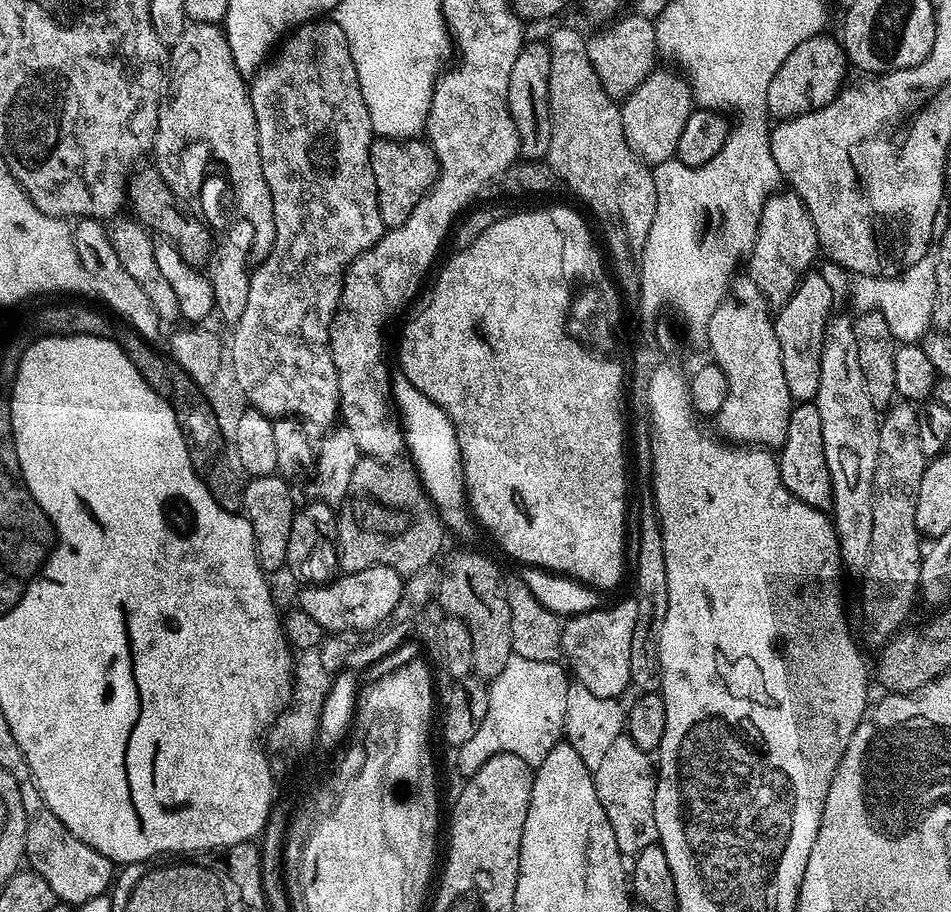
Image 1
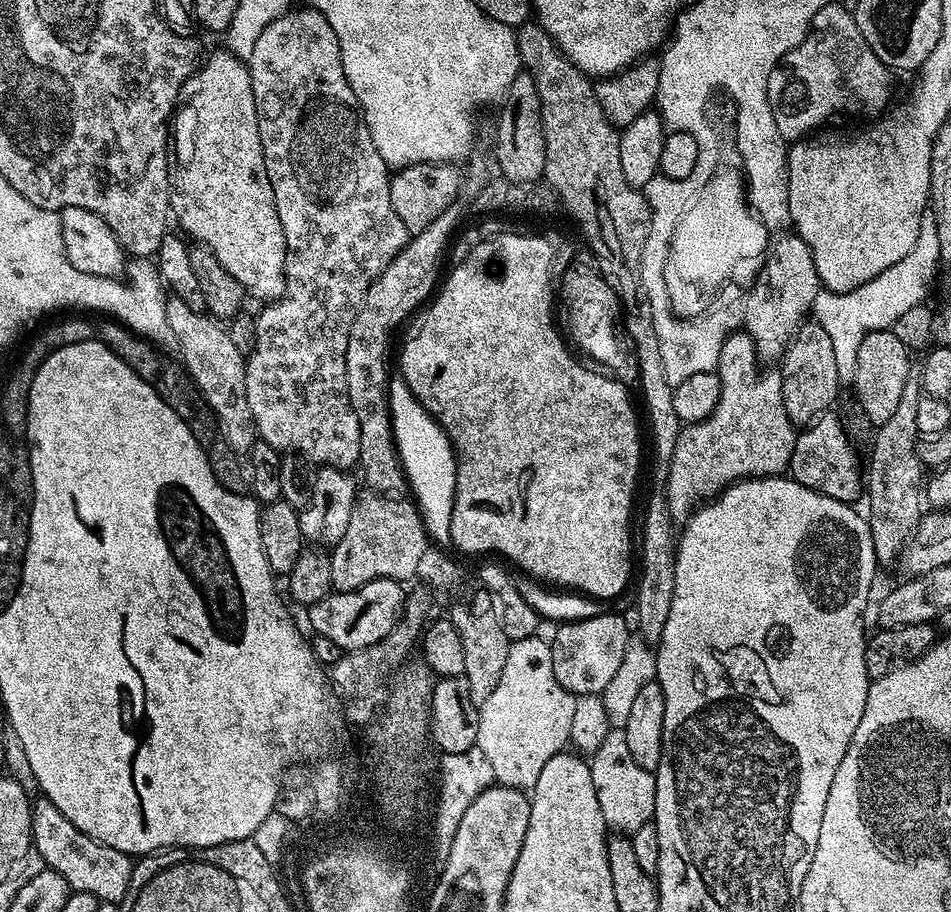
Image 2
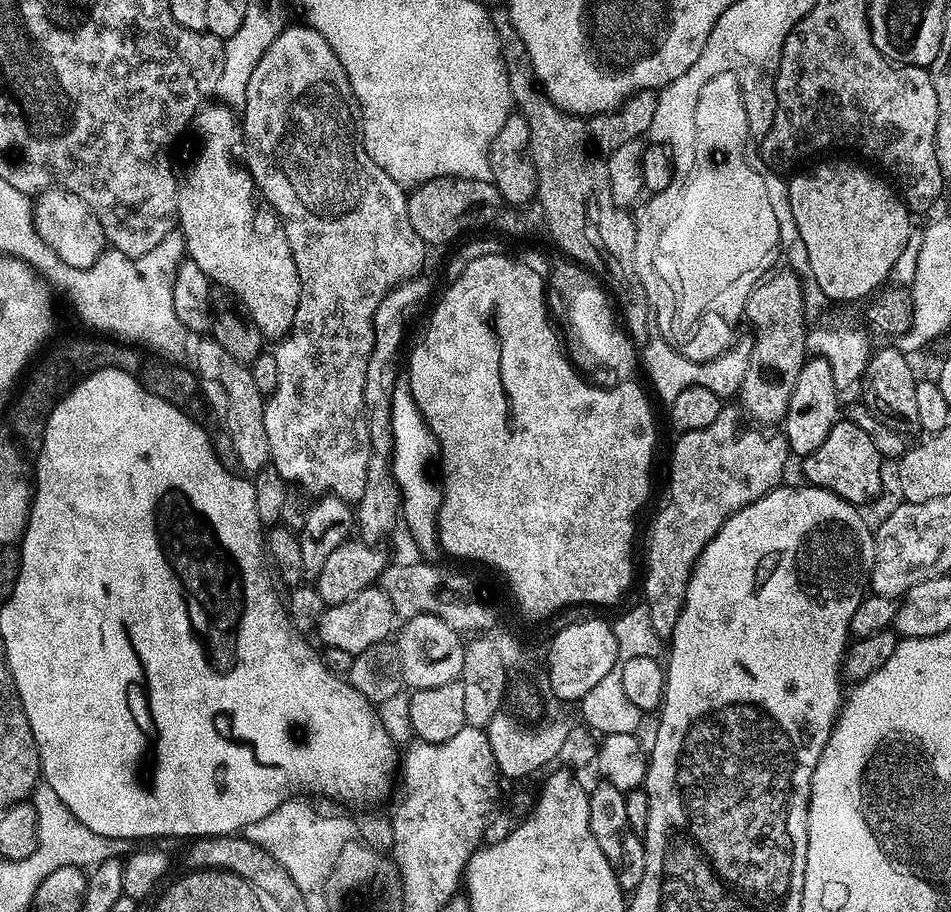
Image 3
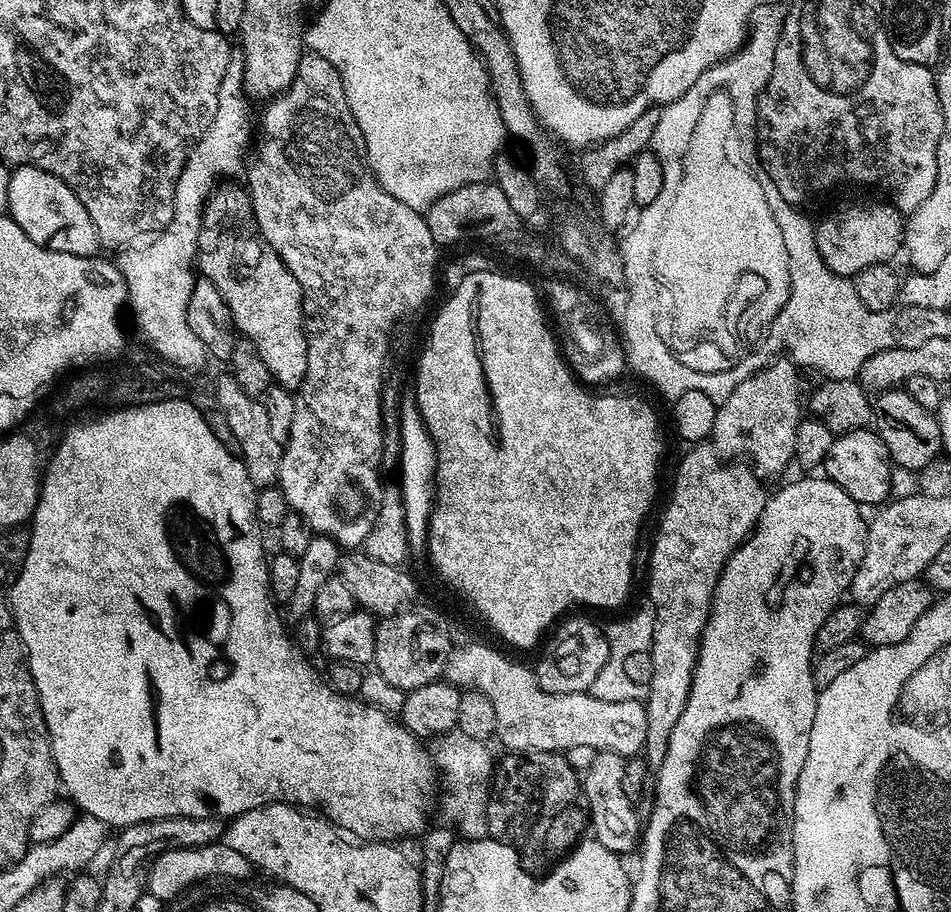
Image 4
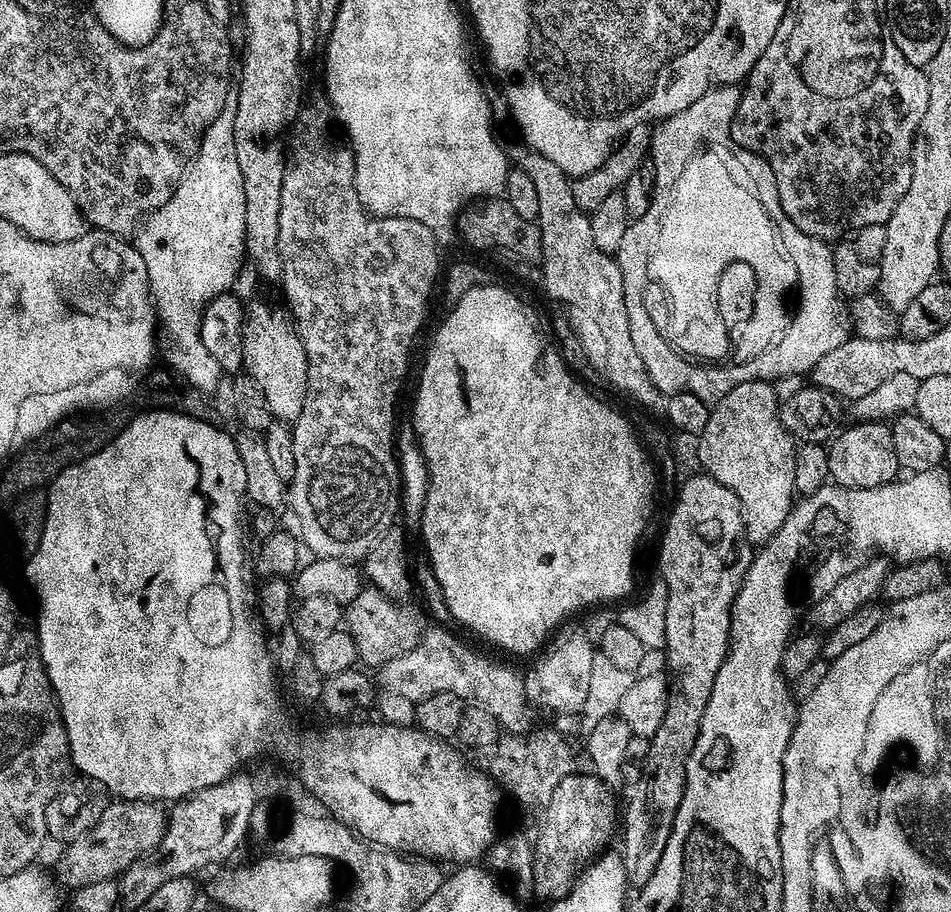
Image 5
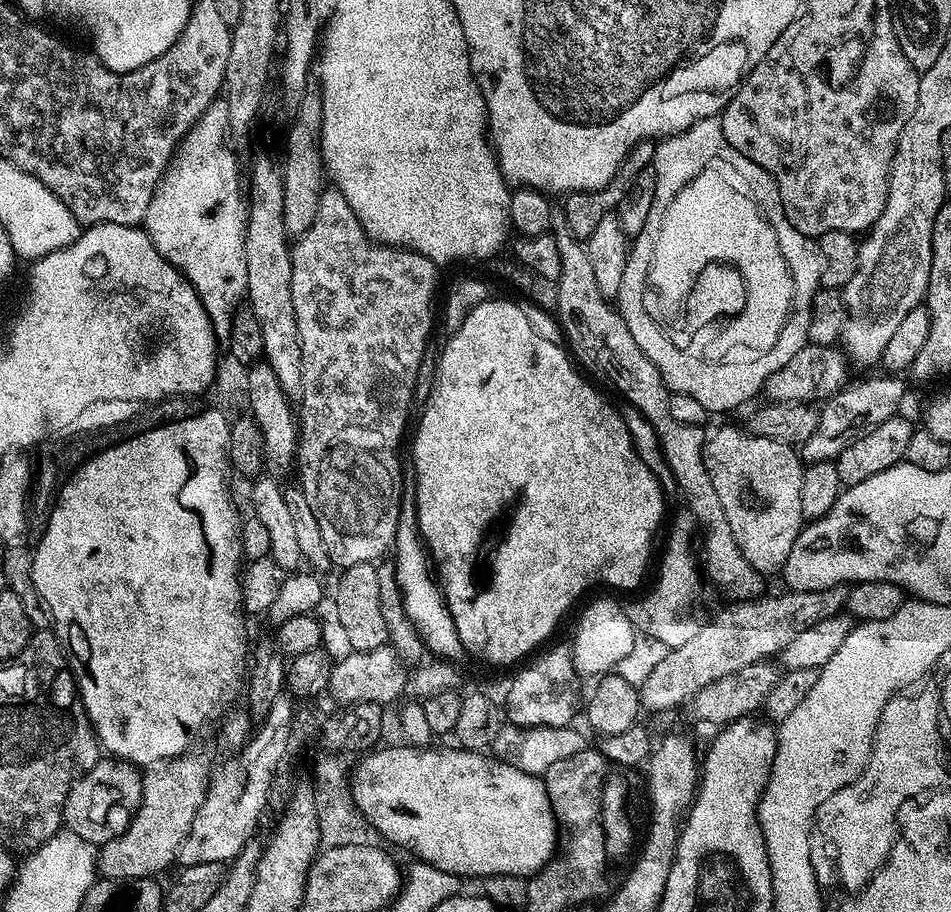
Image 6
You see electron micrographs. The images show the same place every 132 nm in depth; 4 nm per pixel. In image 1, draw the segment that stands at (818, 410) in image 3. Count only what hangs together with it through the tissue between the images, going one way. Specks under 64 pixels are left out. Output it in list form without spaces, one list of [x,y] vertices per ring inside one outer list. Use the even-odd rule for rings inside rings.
[[[809,270],[798,282],[786,303],[779,305],[772,325],[778,338],[778,350],[782,354],[782,374],[786,374],[786,386],[793,401],[812,402],[818,394],[818,377],[822,375],[822,346],[824,327],[833,315],[832,291],[834,285],[826,282],[819,270]]]

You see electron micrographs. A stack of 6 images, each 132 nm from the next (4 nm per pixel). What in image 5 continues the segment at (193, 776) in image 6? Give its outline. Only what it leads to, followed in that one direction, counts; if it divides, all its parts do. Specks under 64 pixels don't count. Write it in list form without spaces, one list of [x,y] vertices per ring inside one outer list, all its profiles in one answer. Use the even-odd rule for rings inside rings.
[[[121,800],[110,802],[102,810],[102,818],[91,832],[79,836],[73,844],[63,849],[60,861],[56,864],[54,876],[75,890],[90,882],[106,882],[123,877],[144,855],[155,853],[160,847],[164,832],[168,828],[168,815],[165,805],[154,800]],[[60,879],[60,880],[59,880]]]

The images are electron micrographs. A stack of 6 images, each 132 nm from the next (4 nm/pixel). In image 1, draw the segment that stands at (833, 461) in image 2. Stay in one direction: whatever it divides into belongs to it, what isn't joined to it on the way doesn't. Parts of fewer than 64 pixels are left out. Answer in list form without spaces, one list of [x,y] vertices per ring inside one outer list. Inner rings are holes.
[[[800,402],[790,414],[790,426],[786,426],[786,442],[778,449],[780,477],[794,498],[798,498],[819,512],[828,512],[832,506],[832,483],[826,466],[826,454],[822,446],[822,418],[818,418],[818,406],[814,402]]]

